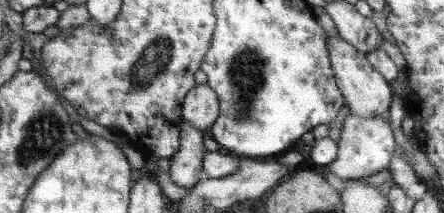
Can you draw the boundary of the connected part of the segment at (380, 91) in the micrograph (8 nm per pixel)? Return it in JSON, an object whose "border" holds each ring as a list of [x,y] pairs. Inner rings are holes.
{"border":[[[339,35],[329,36],[327,45],[330,46],[331,65],[334,66],[335,79],[343,95],[346,96],[350,112],[358,117],[375,115],[386,117],[389,115],[390,103],[394,92],[390,87],[390,83],[379,72],[374,70],[366,55],[355,46],[349,44],[349,42],[345,42]]]}

